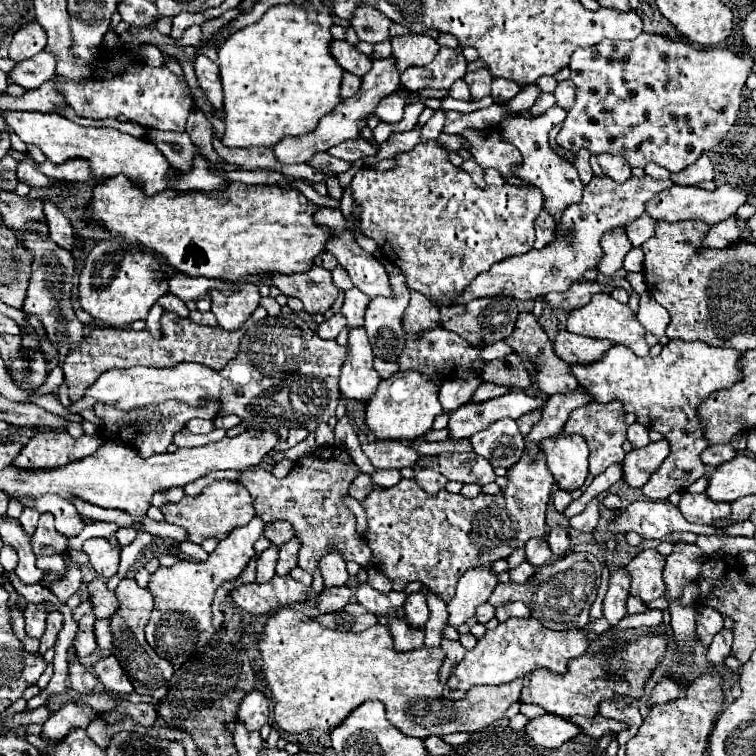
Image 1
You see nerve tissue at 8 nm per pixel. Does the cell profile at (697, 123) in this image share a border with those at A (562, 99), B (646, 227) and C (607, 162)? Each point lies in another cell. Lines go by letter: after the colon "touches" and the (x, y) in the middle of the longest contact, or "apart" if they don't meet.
A: touches (575, 93)
B: apart
C: touches (617, 154)

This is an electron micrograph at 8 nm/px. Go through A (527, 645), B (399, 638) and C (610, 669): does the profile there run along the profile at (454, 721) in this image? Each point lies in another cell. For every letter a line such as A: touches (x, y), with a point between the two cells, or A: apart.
A: touches (497, 684)
B: touches (394, 648)
C: touches (521, 689)

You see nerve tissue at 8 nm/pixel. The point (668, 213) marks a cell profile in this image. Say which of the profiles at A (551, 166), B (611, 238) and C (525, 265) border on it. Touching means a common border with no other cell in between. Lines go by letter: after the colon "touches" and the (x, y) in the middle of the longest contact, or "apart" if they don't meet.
A: apart
B: apart
C: touches (656, 195)

